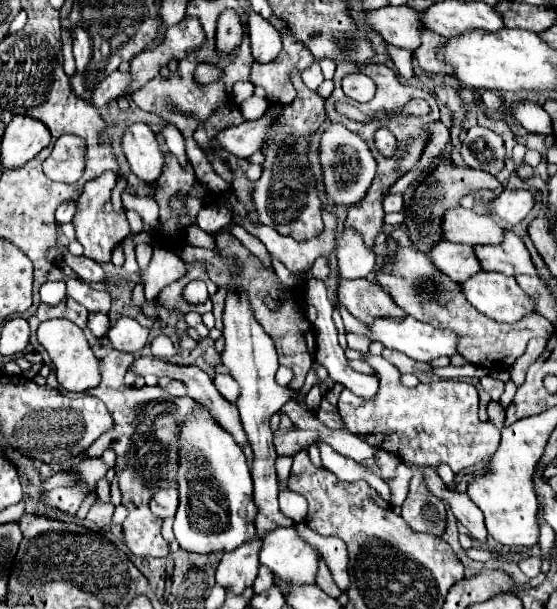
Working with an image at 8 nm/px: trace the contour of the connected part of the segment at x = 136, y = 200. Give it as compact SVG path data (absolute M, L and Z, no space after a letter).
M122 190L122 200L124 200L124 208L126 210L136 210L142 220L144 220L144 232L152 234L156 232L156 226L158 226L158 204L154 198L140 198L136 194L128 194L126 190Z

